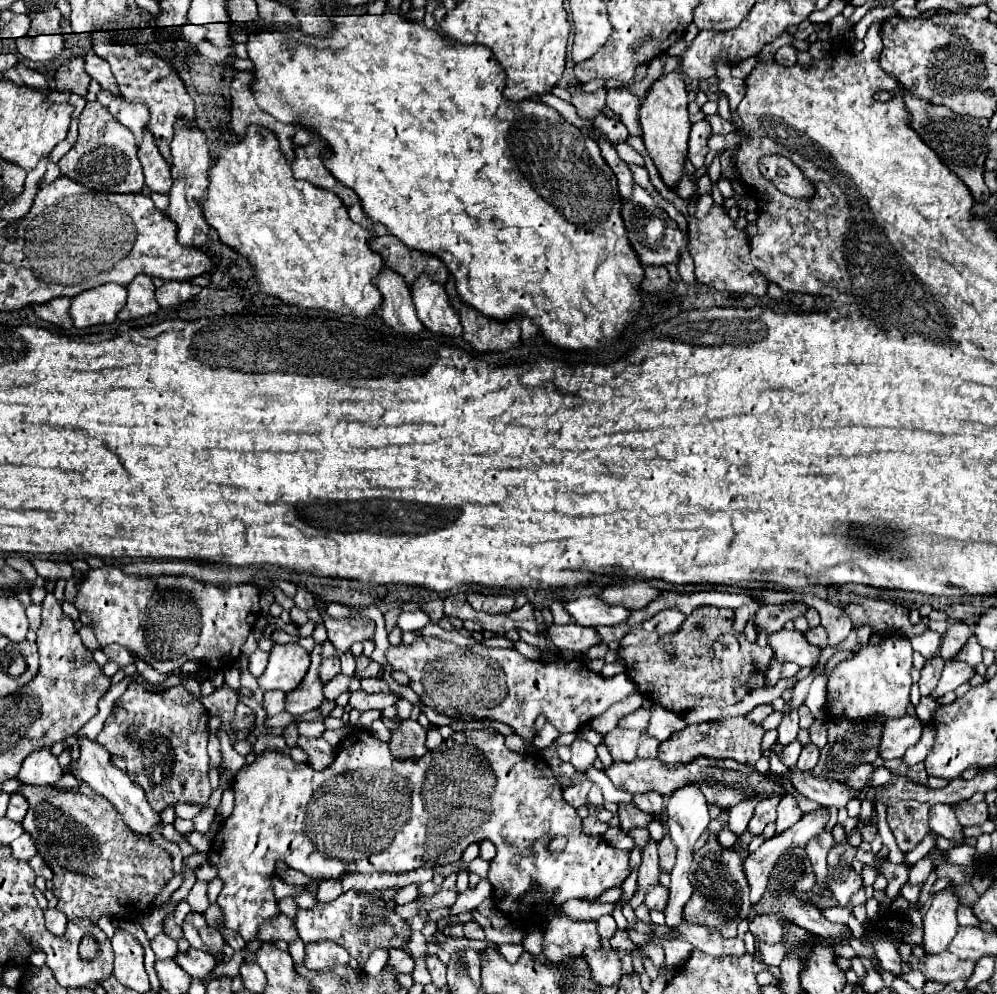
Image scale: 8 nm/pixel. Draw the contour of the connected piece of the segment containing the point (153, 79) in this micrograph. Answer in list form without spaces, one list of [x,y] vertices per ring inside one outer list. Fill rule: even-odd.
[[[99,32],[99,34],[91,34],[91,36],[93,36],[93,52],[109,62],[109,66],[113,70],[113,76],[117,78],[117,86],[119,86],[123,98],[129,100],[129,102],[137,102],[139,100],[139,102],[147,104],[149,114],[151,114],[149,132],[155,136],[159,152],[163,154],[163,158],[171,164],[173,158],[171,158],[171,152],[169,152],[169,144],[173,140],[175,122],[179,120],[179,116],[183,116],[181,120],[185,120],[185,122],[193,122],[195,120],[193,100],[187,94],[185,84],[171,70],[171,66],[167,62],[163,62],[161,58],[155,58],[155,54],[149,52],[145,46],[111,44],[113,42],[113,32]]]

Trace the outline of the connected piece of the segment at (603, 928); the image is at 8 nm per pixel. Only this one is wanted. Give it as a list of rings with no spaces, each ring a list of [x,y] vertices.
[[[601,916],[601,918],[597,920],[597,930],[599,930],[599,934],[601,934],[603,938],[611,938],[613,932],[617,930],[613,916]]]

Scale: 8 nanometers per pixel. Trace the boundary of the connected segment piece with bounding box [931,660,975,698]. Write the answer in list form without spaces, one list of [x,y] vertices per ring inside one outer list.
[[[955,660],[953,662],[947,662],[945,664],[945,670],[941,674],[941,680],[939,680],[937,688],[931,692],[931,696],[933,698],[939,698],[945,692],[955,690],[957,686],[969,682],[973,674],[975,674],[975,668],[971,664],[961,664],[961,662],[955,662]]]

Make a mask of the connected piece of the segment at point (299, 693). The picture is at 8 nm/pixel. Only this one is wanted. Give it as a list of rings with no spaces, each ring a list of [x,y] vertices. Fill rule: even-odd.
[[[323,642],[315,644],[315,648],[311,652],[311,666],[309,666],[305,678],[301,680],[301,684],[293,692],[287,694],[287,712],[291,712],[293,716],[315,710],[323,702],[323,684],[319,678],[319,668],[321,668],[321,660],[323,660],[321,652],[323,652]]]

